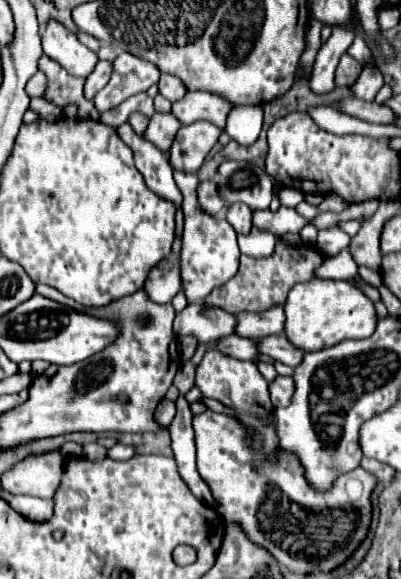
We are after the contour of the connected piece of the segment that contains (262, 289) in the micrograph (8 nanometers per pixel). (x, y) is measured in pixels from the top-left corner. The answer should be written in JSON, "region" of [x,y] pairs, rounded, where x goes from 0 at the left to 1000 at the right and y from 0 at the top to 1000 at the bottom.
{"region":[[[691,411],[686,435],[671,446],[626,446],[626,442],[601,442],[601,459],[596,470],[561,487],[556,494],[536,497],[514,515],[514,527],[566,535],[576,542],[596,539],[661,539],[681,528],[706,528],[716,504],[746,491],[786,480],[786,466],[805,456],[810,439],[796,435],[786,421],[751,421],[751,425],[726,425],[706,411]]]}

